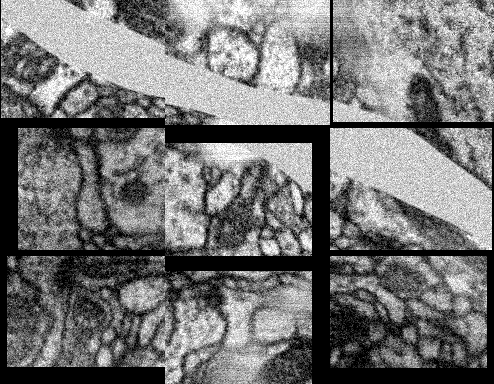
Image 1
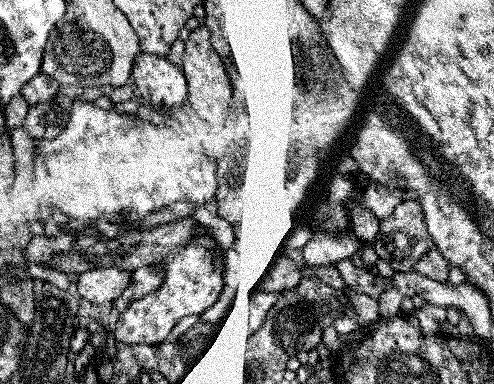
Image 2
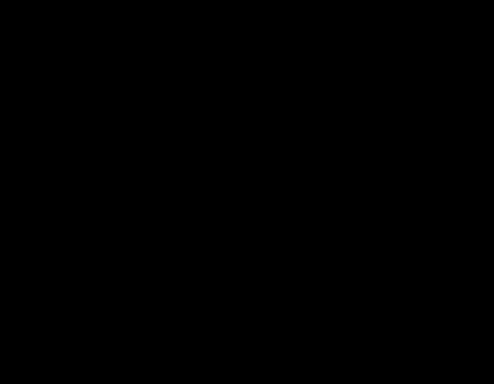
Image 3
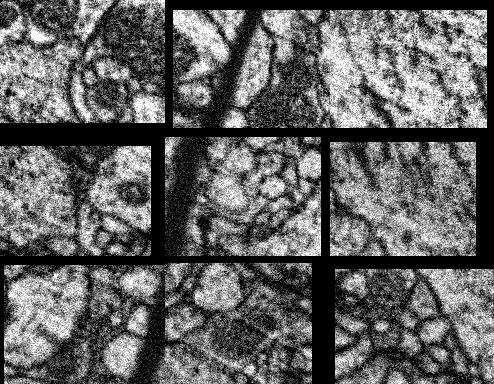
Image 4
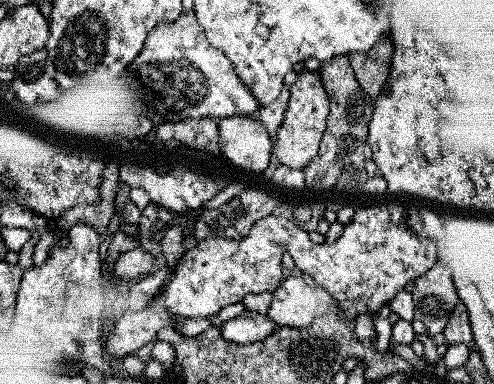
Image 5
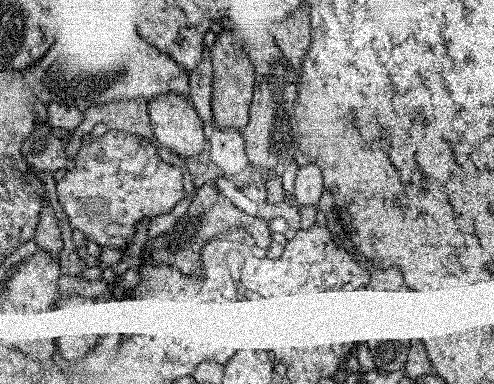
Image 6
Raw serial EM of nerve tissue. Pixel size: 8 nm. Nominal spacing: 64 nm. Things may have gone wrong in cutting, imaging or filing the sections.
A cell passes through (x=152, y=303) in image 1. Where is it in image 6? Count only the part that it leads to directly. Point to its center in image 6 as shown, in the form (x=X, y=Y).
(x=77, y=340)

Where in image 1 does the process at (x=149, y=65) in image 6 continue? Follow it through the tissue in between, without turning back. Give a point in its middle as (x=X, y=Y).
(x=166, y=8)

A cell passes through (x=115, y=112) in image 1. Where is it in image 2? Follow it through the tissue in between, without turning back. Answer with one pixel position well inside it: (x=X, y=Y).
(x=56, y=112)

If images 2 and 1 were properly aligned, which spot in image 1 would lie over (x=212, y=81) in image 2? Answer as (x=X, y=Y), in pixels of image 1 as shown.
(x=287, y=66)

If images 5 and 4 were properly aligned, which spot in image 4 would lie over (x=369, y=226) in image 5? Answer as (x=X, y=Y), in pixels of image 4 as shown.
(x=310, y=210)

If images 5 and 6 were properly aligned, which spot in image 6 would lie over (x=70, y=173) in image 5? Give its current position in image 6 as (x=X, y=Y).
(x=7, y=227)

